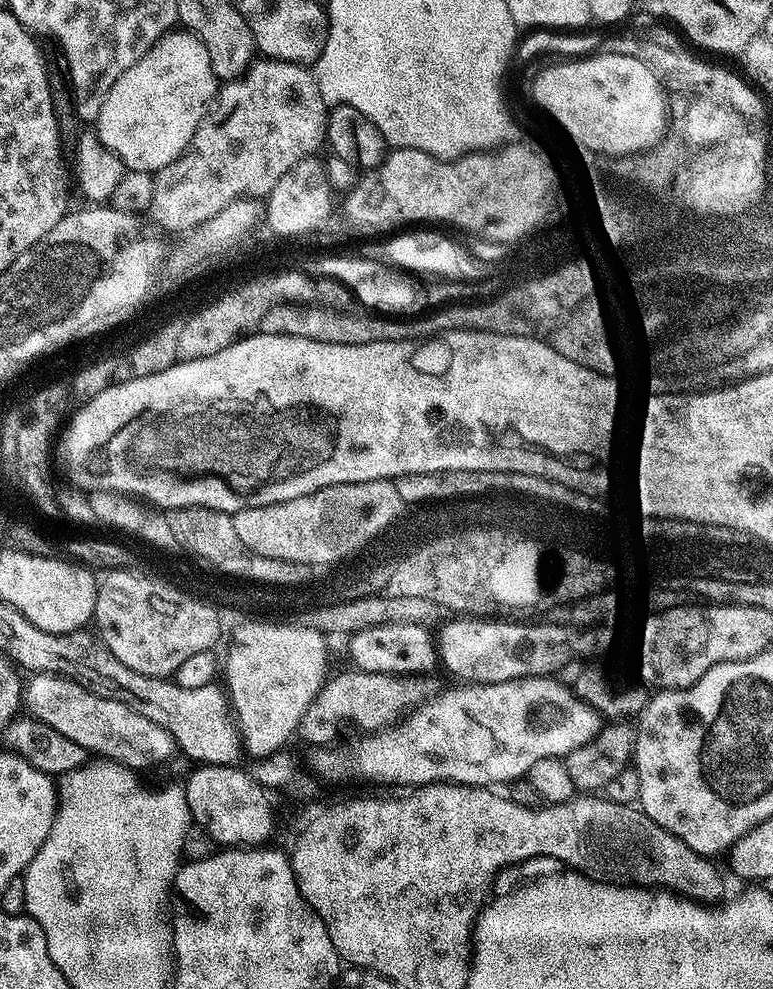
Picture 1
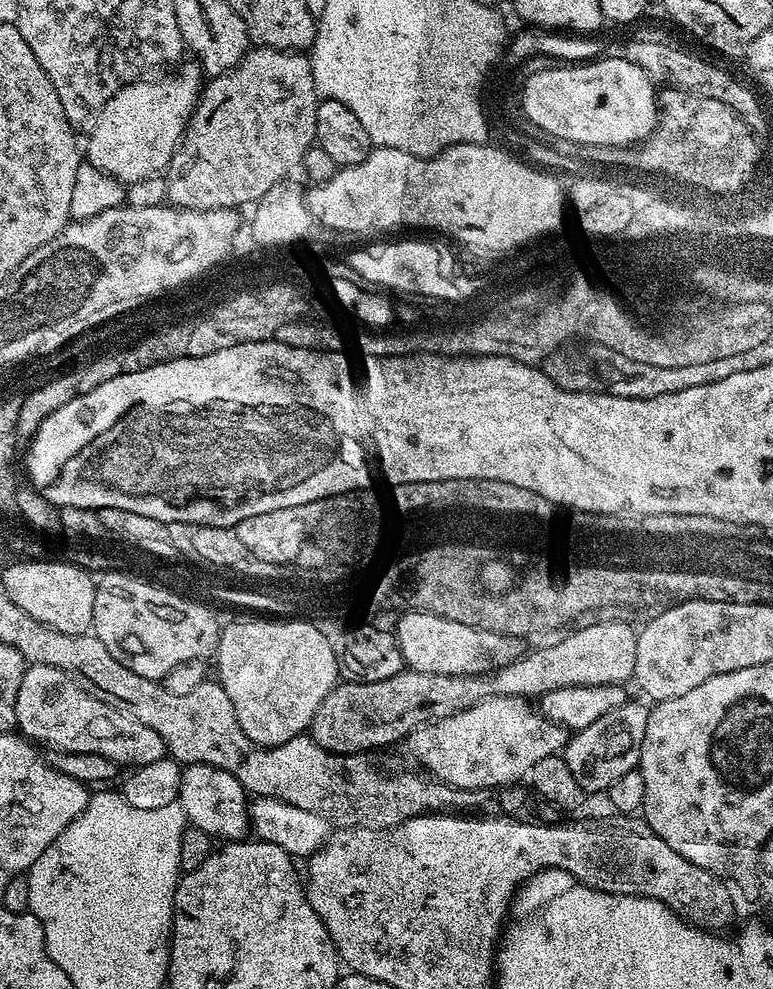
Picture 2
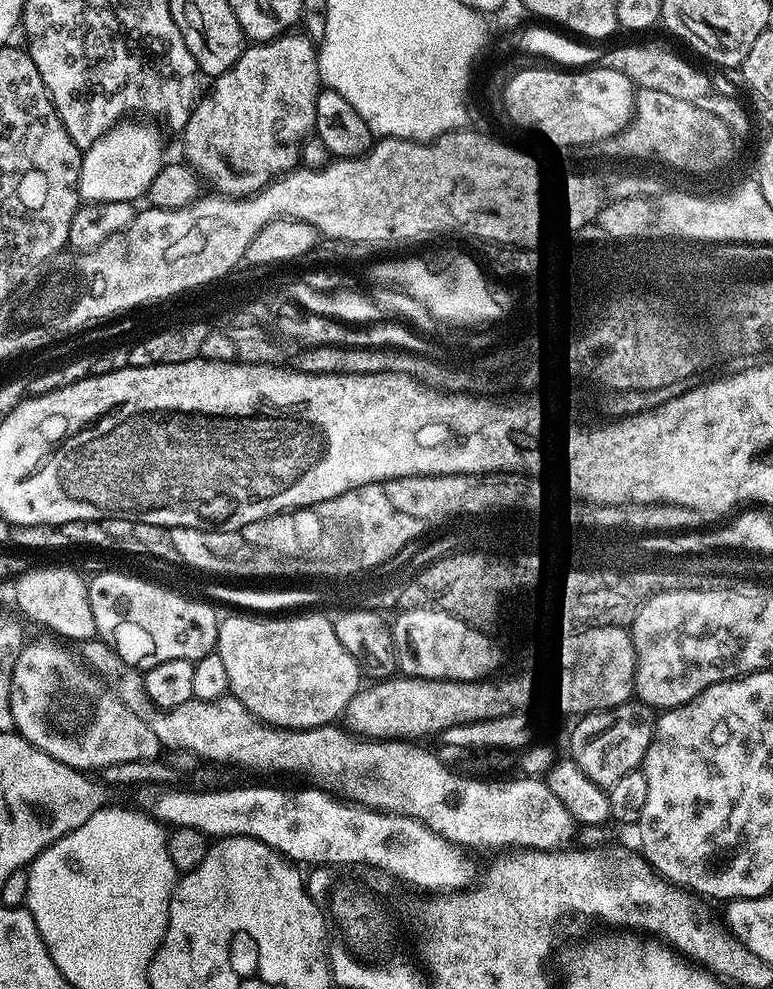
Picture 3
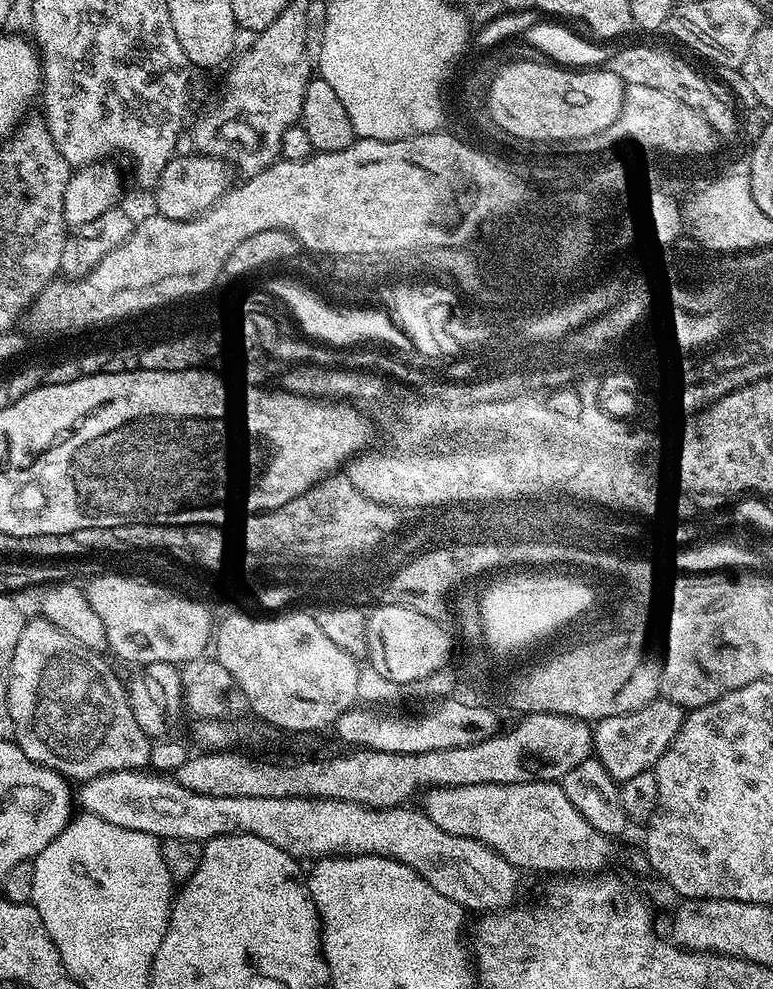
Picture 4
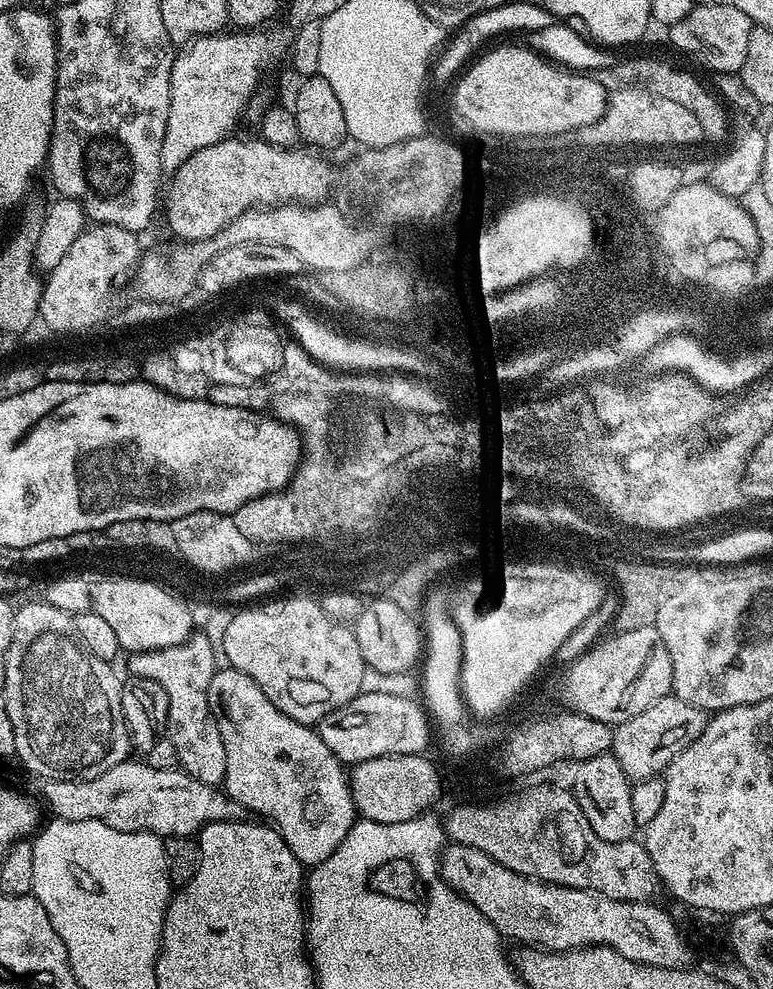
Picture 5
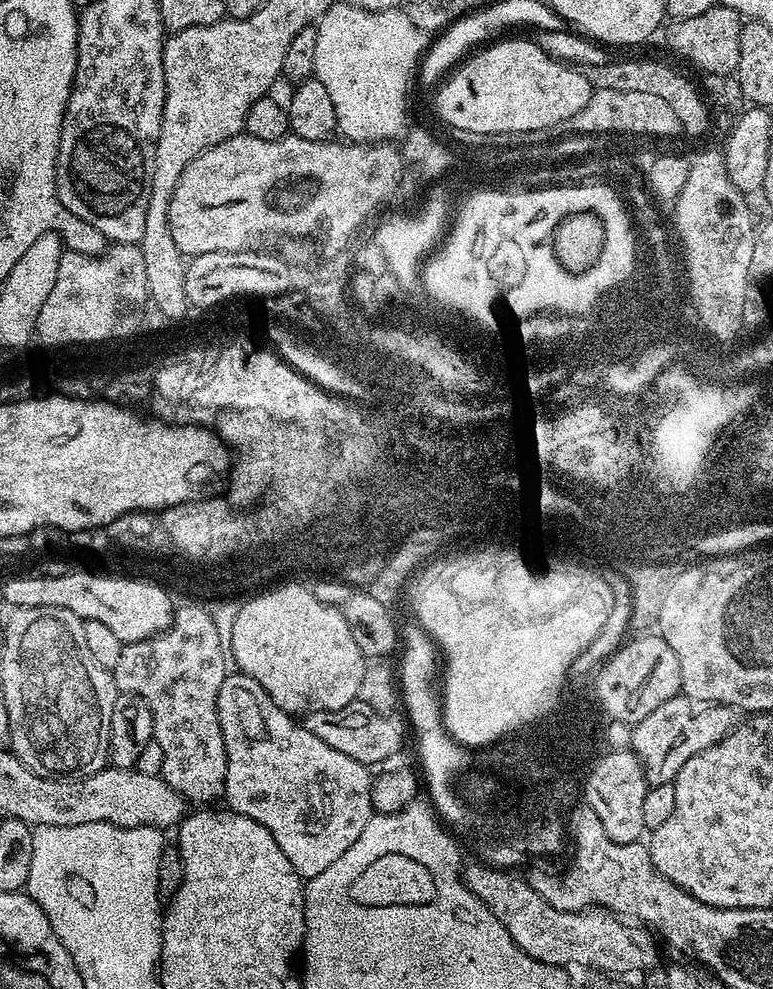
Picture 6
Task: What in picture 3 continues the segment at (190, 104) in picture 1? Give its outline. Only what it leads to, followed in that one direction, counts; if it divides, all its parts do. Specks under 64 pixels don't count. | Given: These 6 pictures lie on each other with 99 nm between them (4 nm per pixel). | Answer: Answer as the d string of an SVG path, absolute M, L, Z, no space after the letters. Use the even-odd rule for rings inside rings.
M117 122L102 138L95 140L89 148L83 149L80 161L81 201L101 204L102 202L139 201L148 191L150 182L166 163L164 144L160 132L152 124L124 124Z

